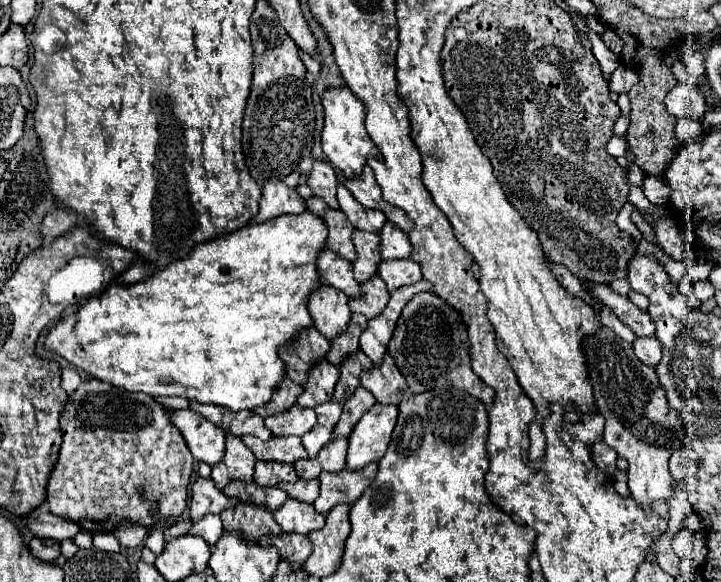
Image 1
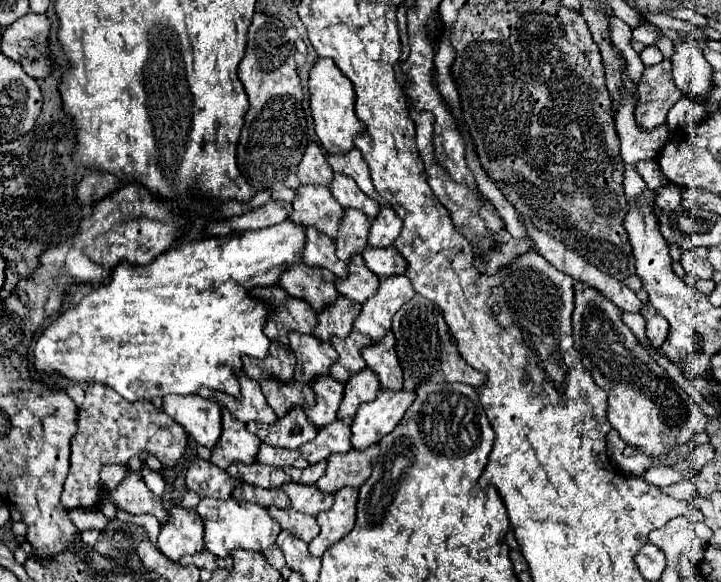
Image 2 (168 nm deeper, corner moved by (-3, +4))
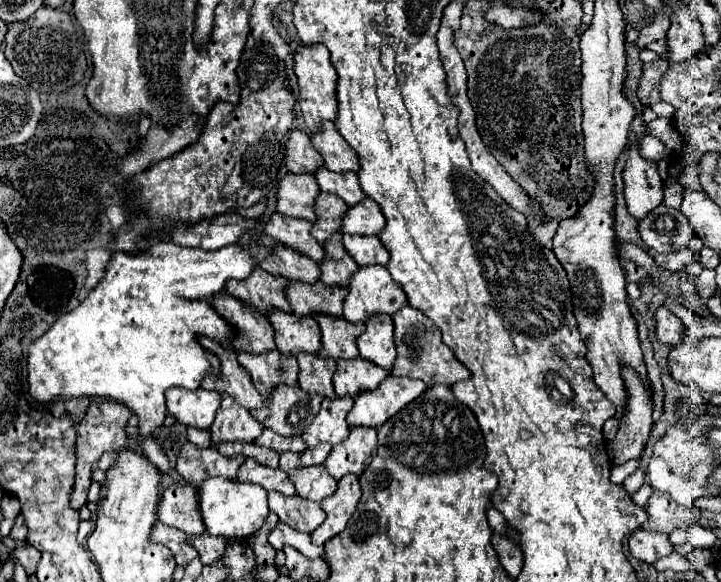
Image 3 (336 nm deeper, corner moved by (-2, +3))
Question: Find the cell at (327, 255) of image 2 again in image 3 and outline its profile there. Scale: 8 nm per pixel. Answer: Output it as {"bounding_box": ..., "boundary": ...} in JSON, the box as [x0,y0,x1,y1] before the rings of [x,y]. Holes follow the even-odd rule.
{"bounding_box":[264,213,324,261],"boundary":[[[274,213],[264,225],[264,233],[274,237],[284,247],[308,255],[312,261],[324,261],[324,247],[310,233],[312,223],[306,219],[292,219],[280,213]]]}

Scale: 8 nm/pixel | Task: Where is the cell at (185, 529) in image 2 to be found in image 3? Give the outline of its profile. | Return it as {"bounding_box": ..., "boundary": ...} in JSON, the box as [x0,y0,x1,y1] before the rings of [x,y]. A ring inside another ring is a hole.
{"bounding_box":[158,483,204,539],"boundary":[[[174,483],[162,493],[158,507],[158,521],[182,531],[188,539],[204,533],[202,517],[198,513],[196,487],[188,483]]]}

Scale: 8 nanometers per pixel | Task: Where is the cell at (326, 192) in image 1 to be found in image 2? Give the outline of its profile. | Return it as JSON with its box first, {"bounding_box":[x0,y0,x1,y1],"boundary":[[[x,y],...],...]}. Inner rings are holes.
{"bounding_box":[297,142,333,186],"boundary":[[[317,142],[307,144],[305,154],[297,166],[297,178],[301,180],[301,184],[329,186],[329,180],[333,178],[333,170],[329,168],[325,152]]]}

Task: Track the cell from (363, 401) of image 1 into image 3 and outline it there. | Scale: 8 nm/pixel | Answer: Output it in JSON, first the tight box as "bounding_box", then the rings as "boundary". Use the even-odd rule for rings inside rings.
{"bounding_box":[334,357,388,397],"boundary":[[[358,357],[354,361],[338,361],[338,369],[334,373],[334,389],[338,397],[356,397],[362,391],[376,389],[382,379],[386,379],[388,371],[382,367],[368,363]]]}

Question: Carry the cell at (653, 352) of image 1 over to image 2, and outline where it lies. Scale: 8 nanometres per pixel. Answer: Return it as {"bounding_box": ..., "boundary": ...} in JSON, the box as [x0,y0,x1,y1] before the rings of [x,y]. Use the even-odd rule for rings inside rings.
{"bounding_box":[647,314,669,348],"boundary":[[[655,314],[655,316],[651,316],[647,320],[647,338],[653,342],[653,346],[659,348],[665,342],[667,332],[669,332],[669,324],[667,324],[667,320],[663,316]]]}

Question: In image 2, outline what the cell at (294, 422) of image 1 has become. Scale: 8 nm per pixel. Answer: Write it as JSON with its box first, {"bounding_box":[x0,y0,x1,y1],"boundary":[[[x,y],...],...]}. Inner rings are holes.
{"bounding_box":[261,378,313,418],"boundary":[[[263,378],[261,382],[263,394],[269,406],[275,410],[277,418],[283,418],[293,406],[313,404],[313,388],[309,384],[299,382],[281,382],[277,378]]]}

